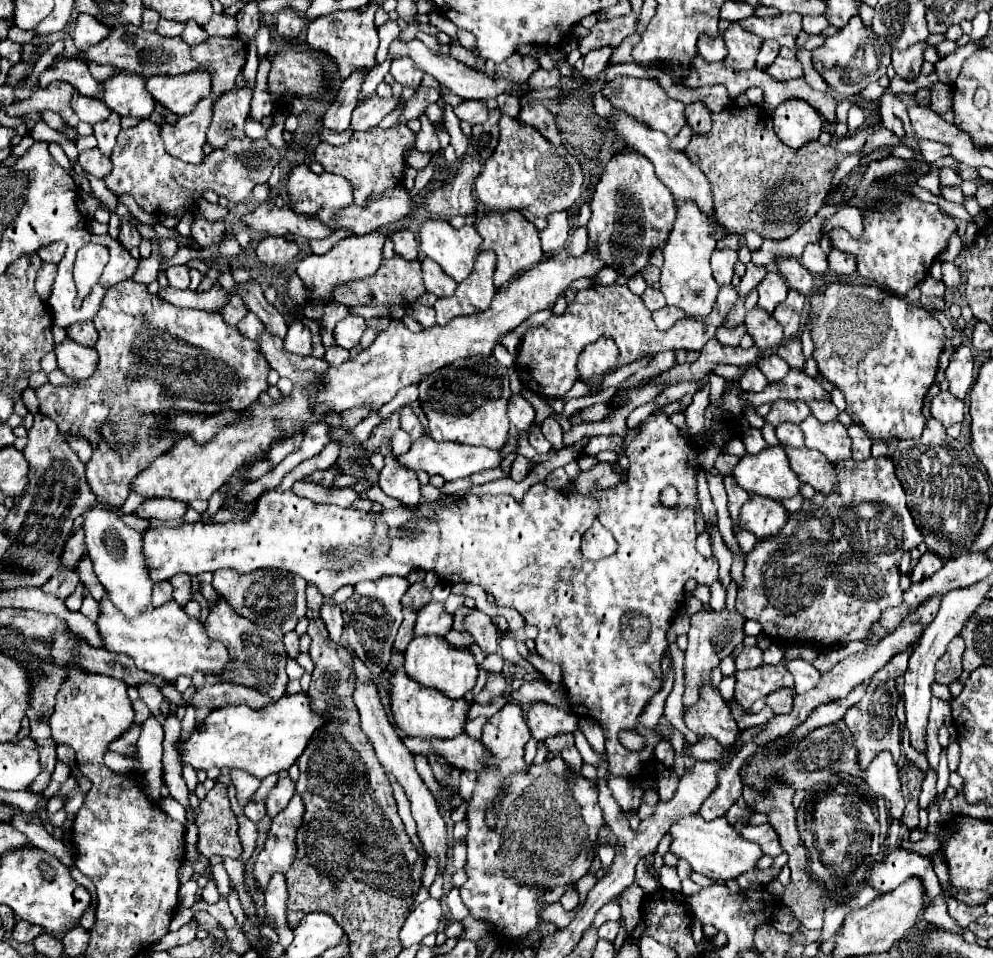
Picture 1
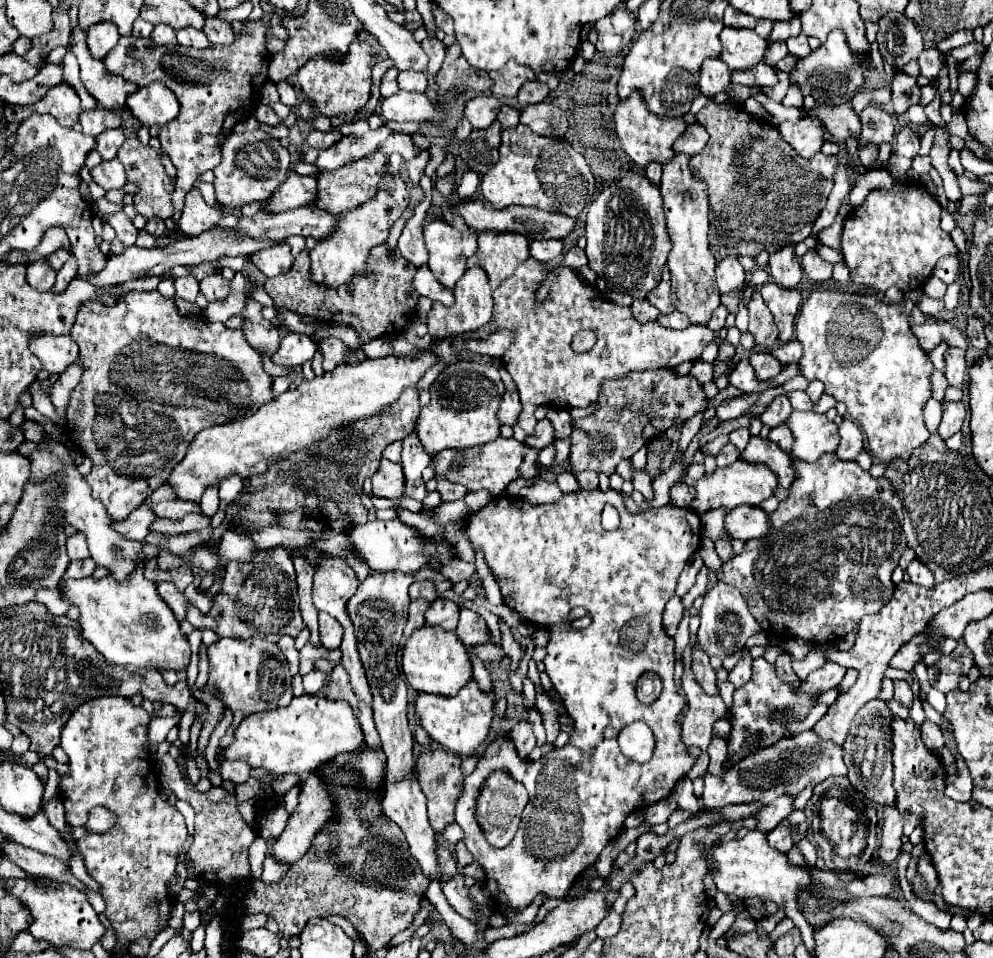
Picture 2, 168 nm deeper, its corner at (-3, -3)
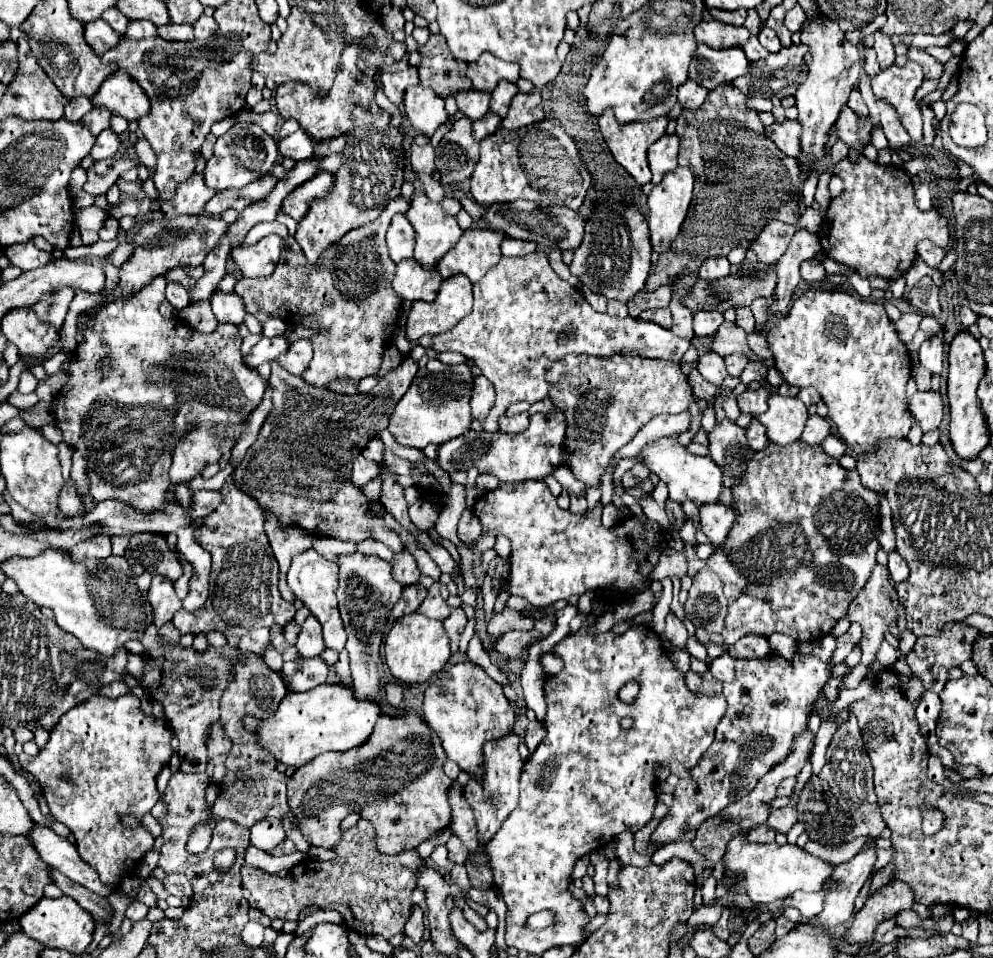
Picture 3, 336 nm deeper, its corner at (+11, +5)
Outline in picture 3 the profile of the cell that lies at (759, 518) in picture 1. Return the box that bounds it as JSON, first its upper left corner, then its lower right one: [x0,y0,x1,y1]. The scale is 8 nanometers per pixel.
[699,504,733,546]

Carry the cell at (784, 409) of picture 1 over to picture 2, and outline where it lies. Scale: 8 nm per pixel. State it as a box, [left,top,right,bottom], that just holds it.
[759,396,793,428]

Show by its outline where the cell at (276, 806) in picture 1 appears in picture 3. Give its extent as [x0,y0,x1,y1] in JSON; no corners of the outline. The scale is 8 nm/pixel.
[251,818,285,852]

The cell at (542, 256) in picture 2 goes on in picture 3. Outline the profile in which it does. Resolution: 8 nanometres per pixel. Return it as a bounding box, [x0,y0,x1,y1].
[501,238,535,256]

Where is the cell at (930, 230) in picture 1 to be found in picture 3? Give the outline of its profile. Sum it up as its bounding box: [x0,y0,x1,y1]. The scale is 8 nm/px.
[821,156,949,280]

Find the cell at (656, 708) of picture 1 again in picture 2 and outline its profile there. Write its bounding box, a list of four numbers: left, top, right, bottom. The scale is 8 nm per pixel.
[674,609,690,661]

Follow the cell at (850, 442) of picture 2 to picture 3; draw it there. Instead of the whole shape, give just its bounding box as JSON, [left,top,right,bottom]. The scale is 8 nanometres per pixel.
[801,414,831,444]

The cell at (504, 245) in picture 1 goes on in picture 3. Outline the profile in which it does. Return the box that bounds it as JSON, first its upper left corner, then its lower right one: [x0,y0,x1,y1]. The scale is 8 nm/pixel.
[435,228,503,284]

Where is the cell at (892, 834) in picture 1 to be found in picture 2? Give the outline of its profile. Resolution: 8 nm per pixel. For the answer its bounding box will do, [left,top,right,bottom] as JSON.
[897,853,951,930]

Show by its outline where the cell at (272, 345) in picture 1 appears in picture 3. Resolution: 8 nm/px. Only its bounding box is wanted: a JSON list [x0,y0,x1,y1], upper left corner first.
[211,292,245,324]

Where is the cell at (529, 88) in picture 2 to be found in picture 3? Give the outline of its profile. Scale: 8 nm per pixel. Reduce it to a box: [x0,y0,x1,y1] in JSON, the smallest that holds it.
[489,80,517,120]

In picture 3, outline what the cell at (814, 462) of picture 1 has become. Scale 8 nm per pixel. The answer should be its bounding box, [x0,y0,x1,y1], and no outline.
[707,418,755,478]

